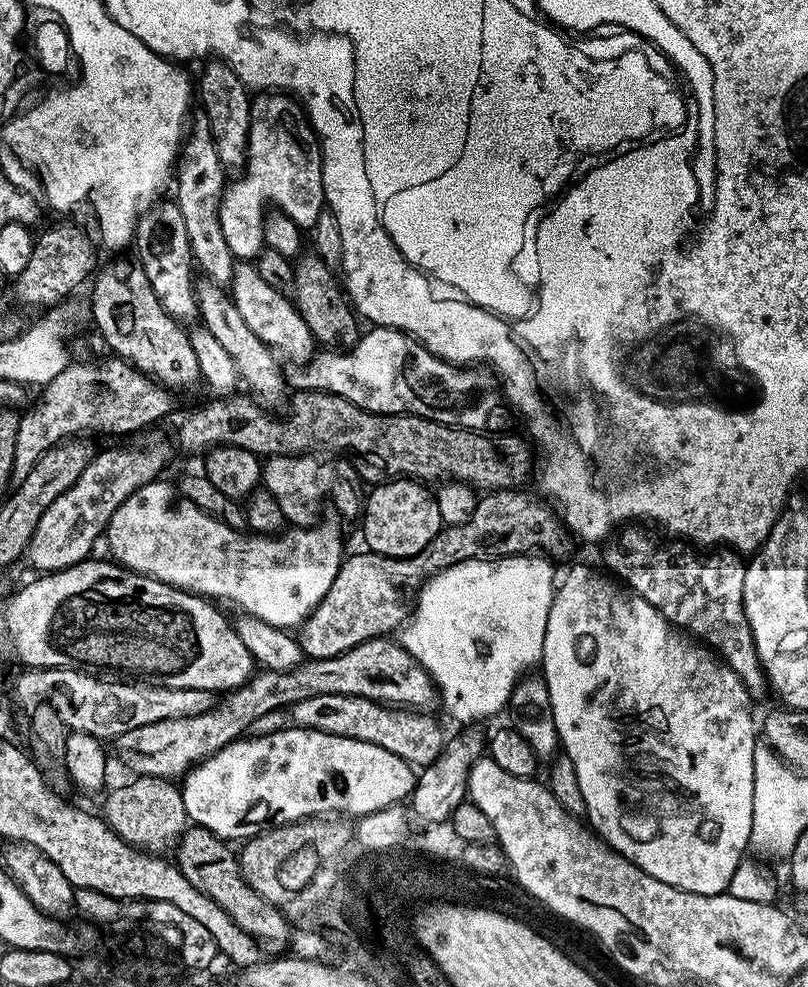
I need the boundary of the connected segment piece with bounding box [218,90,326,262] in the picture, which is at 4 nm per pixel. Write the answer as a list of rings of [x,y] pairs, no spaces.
[[[269,90],[252,100],[250,114],[250,134],[248,135],[248,162],[246,175],[237,184],[229,183],[218,201],[222,234],[233,256],[240,262],[255,261],[265,247],[263,222],[266,209],[275,206],[289,216],[301,230],[310,230],[318,222],[318,214],[325,211],[324,182],[320,155],[320,142],[316,138],[316,129],[310,123],[299,99],[280,90]]]

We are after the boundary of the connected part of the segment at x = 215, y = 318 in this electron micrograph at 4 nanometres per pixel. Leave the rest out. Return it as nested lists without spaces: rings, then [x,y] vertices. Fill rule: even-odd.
[[[203,279],[196,284],[196,306],[201,323],[215,337],[217,342],[225,348],[235,362],[239,379],[250,388],[248,389],[261,404],[268,408],[275,408],[284,398],[288,386],[286,378],[282,376],[276,362],[275,353],[261,342],[250,326],[242,319],[231,295],[209,279]]]

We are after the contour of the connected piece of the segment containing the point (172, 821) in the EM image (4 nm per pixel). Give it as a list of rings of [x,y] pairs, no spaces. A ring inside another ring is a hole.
[[[157,776],[132,778],[132,781],[116,787],[109,794],[108,801],[104,804],[102,816],[126,843],[133,844],[135,848],[142,848],[144,851],[153,854],[167,853],[167,848],[170,848],[170,850],[175,849],[185,829],[190,824],[186,814],[186,806],[184,805],[183,789],[177,783],[160,779]]]

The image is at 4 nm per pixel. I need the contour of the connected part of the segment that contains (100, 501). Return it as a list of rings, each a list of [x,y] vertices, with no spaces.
[[[162,442],[136,450],[110,448],[97,451],[80,472],[77,482],[60,494],[42,514],[38,527],[28,543],[26,560],[38,572],[60,571],[85,559],[96,540],[105,533],[110,518],[122,502],[142,485],[152,483],[162,473],[170,458],[169,448]]]

